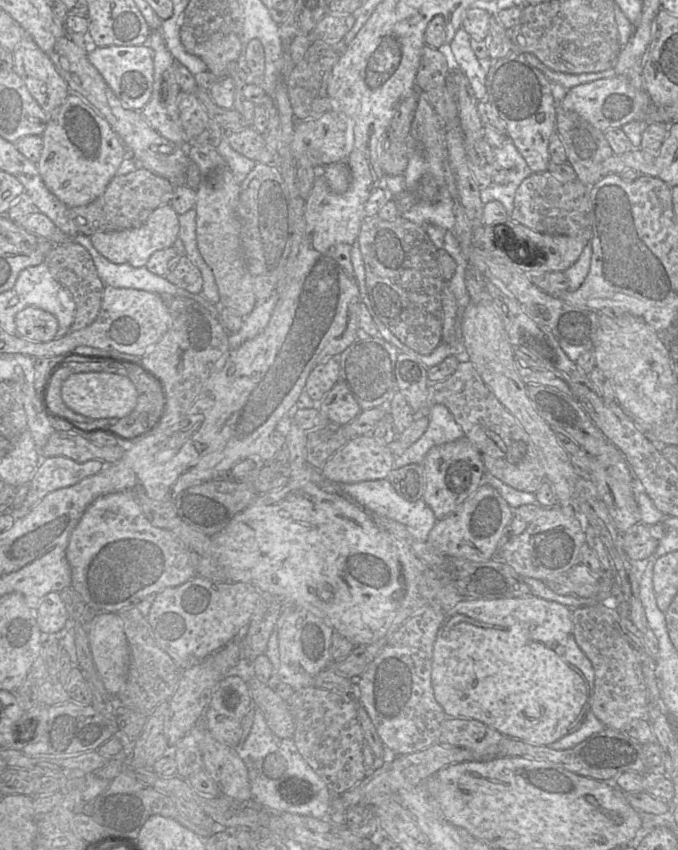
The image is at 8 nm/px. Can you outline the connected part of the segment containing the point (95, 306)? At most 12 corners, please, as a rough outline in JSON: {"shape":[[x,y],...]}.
{"shape":[[73,239],[44,262],[71,293],[70,331],[91,325],[105,285],[88,250]]}

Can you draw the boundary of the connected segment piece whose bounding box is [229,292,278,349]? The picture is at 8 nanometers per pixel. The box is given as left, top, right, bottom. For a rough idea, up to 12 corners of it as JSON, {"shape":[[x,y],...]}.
{"shape":[[278,293],[257,302],[238,332],[229,334],[230,349],[238,348],[267,326]]}

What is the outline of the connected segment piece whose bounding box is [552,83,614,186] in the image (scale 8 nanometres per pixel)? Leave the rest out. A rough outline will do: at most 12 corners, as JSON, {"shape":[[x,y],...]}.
{"shape":[[552,83],[555,132],[576,179],[591,186],[600,163],[614,155],[603,132],[559,101],[568,89]]}

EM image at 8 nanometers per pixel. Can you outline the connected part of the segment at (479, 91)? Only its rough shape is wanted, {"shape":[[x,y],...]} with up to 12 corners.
{"shape":[[461,26],[447,46],[452,70],[468,78],[478,101],[488,100],[488,67]]}

